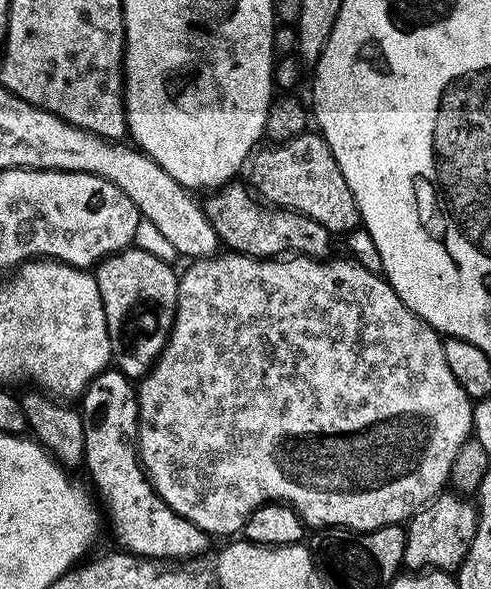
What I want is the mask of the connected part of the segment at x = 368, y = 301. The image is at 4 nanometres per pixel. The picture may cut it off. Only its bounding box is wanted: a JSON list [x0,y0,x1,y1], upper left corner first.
[137,251,473,538]

